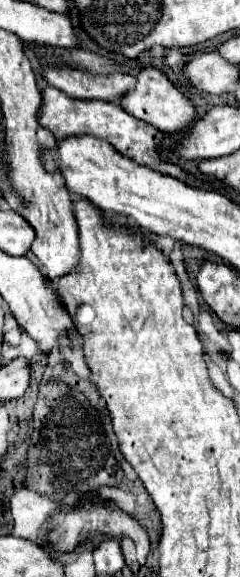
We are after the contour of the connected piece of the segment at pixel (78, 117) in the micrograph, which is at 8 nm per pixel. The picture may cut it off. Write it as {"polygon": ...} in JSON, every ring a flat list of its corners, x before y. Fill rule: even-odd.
{"polygon":[[44,87,42,89,42,105,38,109,38,123,42,123,42,127,46,127,48,131,54,133,56,139,64,139,66,135,94,135,98,139,108,141,118,153,122,153,124,157,134,159,136,163,148,165,150,169,162,171,164,175,172,175,176,179,182,179,184,183,202,187,202,189,212,189,210,183,202,183,202,181,194,181,190,175,182,173,174,163,168,163,160,157,160,135,158,129,134,119,132,115,128,115,122,107,118,107,116,103,110,101,86,101,86,99,74,99,68,97,66,93,62,93,56,87]]}

